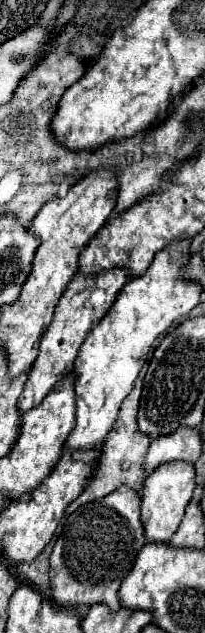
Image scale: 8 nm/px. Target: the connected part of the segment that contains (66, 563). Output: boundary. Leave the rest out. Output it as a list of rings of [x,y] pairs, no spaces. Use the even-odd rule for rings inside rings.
[[[115,489],[101,501],[87,503],[79,507],[75,513],[71,513],[63,525],[63,531],[53,547],[51,553],[51,599],[59,607],[73,607],[73,609],[83,609],[91,607],[95,603],[107,603],[111,613],[117,613],[121,609],[119,603],[119,585],[123,577],[131,571],[133,561],[139,553],[139,549],[147,543],[145,539],[145,529],[141,525],[141,497],[133,489]]]

